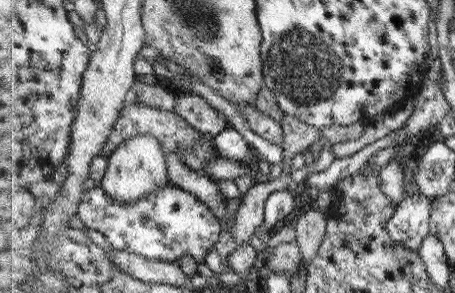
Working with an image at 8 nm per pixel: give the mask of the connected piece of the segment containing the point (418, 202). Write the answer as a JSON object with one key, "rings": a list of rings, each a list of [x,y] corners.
{"rings":[[[406,192],[387,227],[390,236],[406,249],[415,251],[430,233],[431,199]]]}

